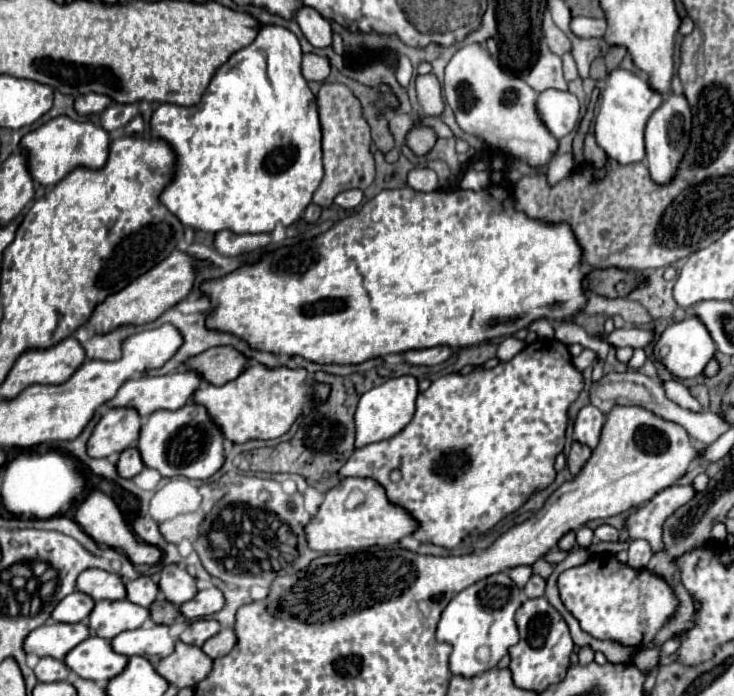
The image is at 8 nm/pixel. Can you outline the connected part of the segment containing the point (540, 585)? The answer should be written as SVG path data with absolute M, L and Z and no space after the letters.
M534 574L534 576L528 580L528 584L524 586L524 596L526 596L526 598L544 596L544 588L546 588L546 580Z

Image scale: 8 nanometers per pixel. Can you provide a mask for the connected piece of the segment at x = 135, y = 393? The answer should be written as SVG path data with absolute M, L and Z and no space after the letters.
M174 372L166 376L144 376L144 378L132 378L124 382L118 390L118 394L108 402L108 406L138 406L138 414L150 416L156 410L178 410L182 408L194 394L194 390L200 386L202 378L194 372Z

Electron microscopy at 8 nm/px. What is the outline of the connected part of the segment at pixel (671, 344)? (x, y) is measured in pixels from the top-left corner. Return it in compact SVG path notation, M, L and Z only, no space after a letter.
M688 316L682 322L672 322L662 334L660 338L654 342L654 356L666 366L666 370L680 378L680 380L688 380L698 376L704 366L708 364L708 360L714 356L716 352L716 344L712 342L708 330L704 328L704 324L696 318L696 316Z

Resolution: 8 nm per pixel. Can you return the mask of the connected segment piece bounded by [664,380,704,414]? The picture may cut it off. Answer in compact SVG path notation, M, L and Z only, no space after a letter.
M670 380L670 382L664 382L664 388L666 388L666 396L676 402L678 406L682 408L688 408L692 412L698 412L702 414L704 412L704 406L688 392L688 388L684 384L680 384L678 380Z

